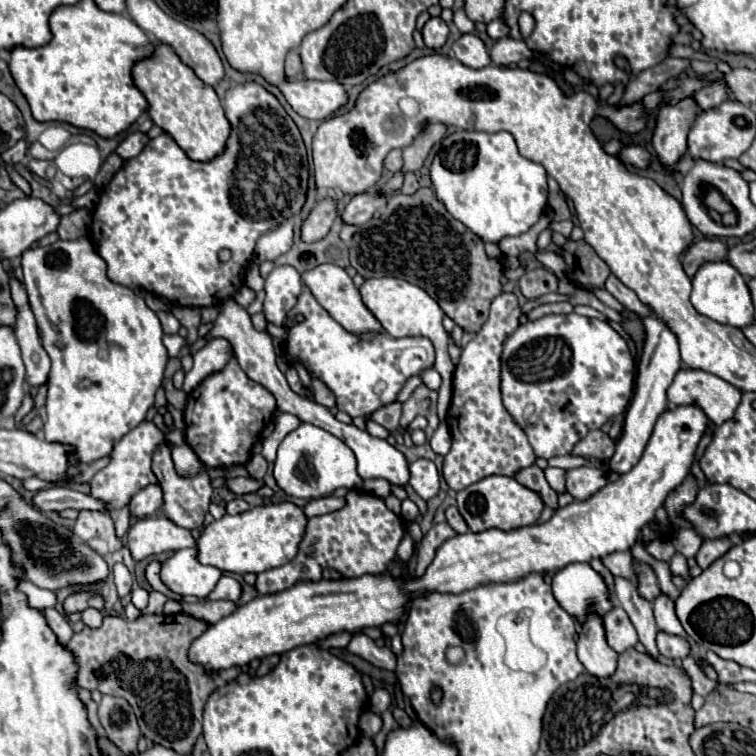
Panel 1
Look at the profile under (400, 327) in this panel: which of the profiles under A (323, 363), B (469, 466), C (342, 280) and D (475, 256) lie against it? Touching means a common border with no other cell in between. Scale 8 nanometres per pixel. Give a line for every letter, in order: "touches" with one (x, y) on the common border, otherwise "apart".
A: touches (417, 336)
B: touches (451, 393)
C: touches (371, 311)
D: touches (414, 284)

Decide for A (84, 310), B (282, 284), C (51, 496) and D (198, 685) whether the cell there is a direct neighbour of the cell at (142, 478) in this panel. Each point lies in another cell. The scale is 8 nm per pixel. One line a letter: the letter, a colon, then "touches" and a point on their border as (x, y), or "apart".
A: touches (125, 435)
B: apart
C: touches (102, 500)
D: apart

